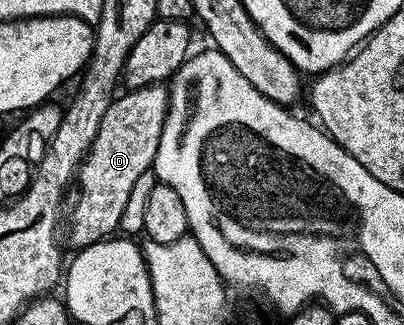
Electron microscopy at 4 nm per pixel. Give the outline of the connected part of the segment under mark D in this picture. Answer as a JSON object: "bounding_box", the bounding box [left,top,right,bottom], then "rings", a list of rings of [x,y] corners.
{"bounding_box":[70,86,170,249],"rings":[[[165,86],[136,87],[119,94],[104,121],[100,121],[100,133],[92,141],[90,152],[78,166],[76,187],[78,196],[70,211],[70,243],[81,249],[113,236],[119,230],[118,222],[124,213],[124,204],[136,185],[136,180],[151,170],[160,149],[160,133],[164,129],[166,114],[170,108],[170,93]]]}

